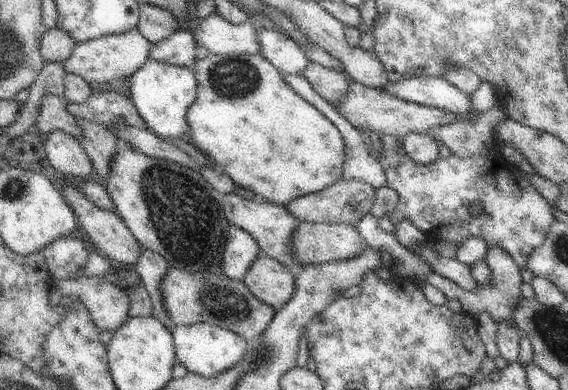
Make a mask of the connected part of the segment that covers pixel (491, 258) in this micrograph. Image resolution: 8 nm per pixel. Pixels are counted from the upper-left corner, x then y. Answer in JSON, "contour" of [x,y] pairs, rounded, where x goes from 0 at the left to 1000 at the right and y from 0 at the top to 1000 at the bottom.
{"contour":[[[866,631],[857,636],[854,667],[863,682],[863,697],[866,697],[866,713],[856,733],[843,733],[842,746],[819,746],[806,733],[796,718],[775,708],[769,697],[757,697],[748,715],[757,733],[773,738],[785,762],[792,767],[810,769],[813,774],[813,797],[826,803],[827,808],[840,808],[845,800],[859,800],[866,810],[866,821],[877,833],[877,826],[891,826],[898,836],[905,836],[907,826],[901,821],[901,805],[905,805],[905,790],[915,779],[919,769],[919,751],[915,749],[915,733],[919,733],[919,710],[915,708],[915,687],[908,682],[908,672],[901,667],[901,656],[894,654],[891,641],[884,641],[880,631]]]}

